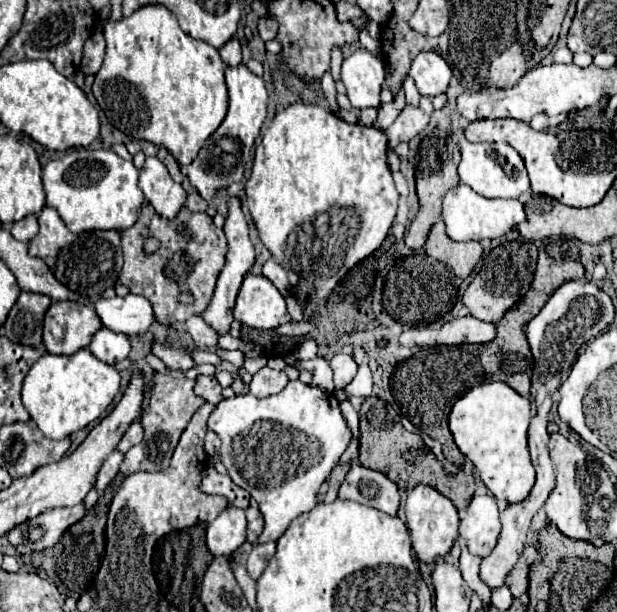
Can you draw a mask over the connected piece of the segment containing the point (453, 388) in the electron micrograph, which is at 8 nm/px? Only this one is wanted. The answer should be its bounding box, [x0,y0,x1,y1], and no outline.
[391,241,583,473]

